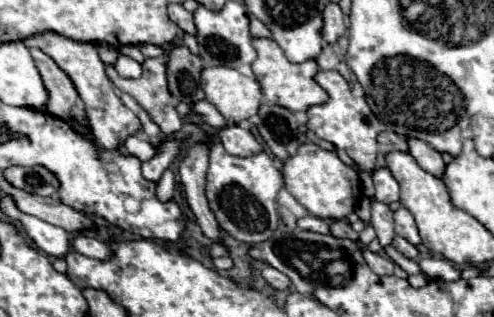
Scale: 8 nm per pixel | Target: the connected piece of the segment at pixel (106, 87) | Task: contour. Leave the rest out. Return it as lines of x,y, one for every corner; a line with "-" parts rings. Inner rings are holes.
44,32
44,34
34,34
28,36
26,40
22,40
24,46
28,48
40,48
44,54
48,54
72,80
78,96
82,98
82,102
86,104
86,126
90,128
90,134
94,136
94,140
106,148
106,150
114,150
120,144
126,142
126,138
138,134
142,130
142,124
138,120
138,116
134,112
130,112
118,98
114,84
108,80
106,72
104,72
104,64
98,58
96,48
90,42
76,42
70,40
66,36
60,36
56,32

